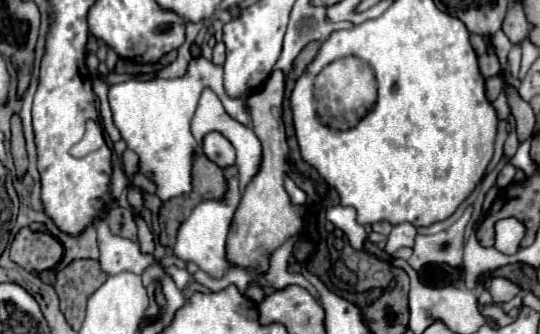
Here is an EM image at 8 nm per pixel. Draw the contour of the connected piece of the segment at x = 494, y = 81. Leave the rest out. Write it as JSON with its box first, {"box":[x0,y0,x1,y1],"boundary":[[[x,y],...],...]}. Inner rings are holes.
{"box":[487,77,503,101],"boundary":[[[489,77],[487,79],[487,99],[489,101],[495,101],[501,89],[503,89],[503,83],[501,83],[499,77]]]}

